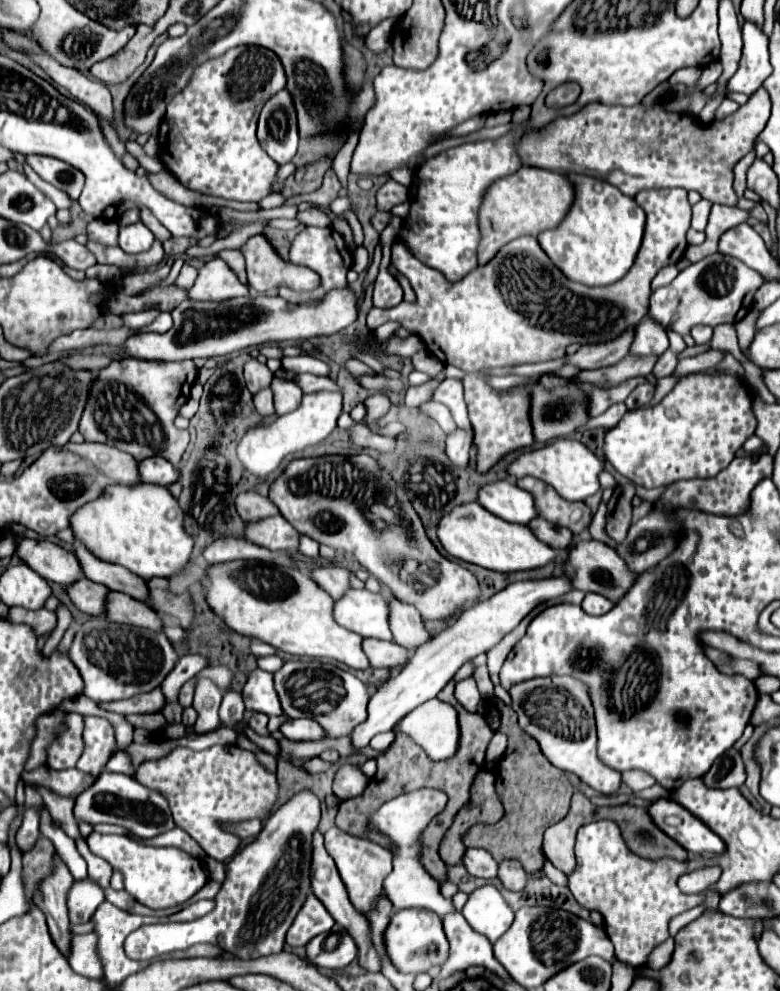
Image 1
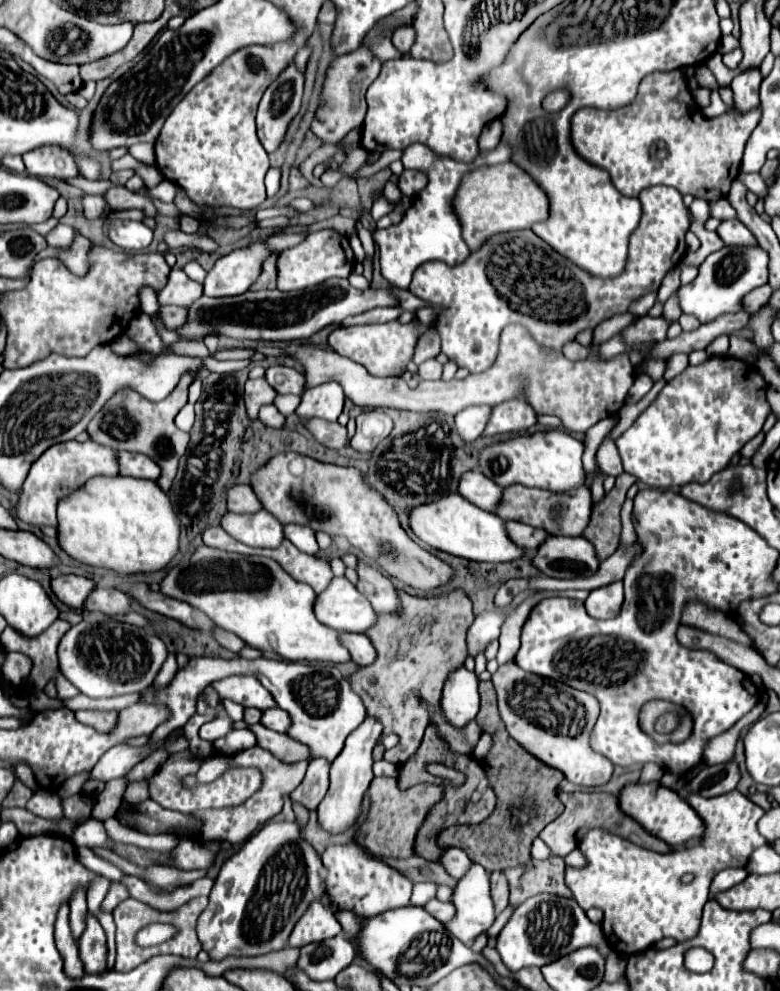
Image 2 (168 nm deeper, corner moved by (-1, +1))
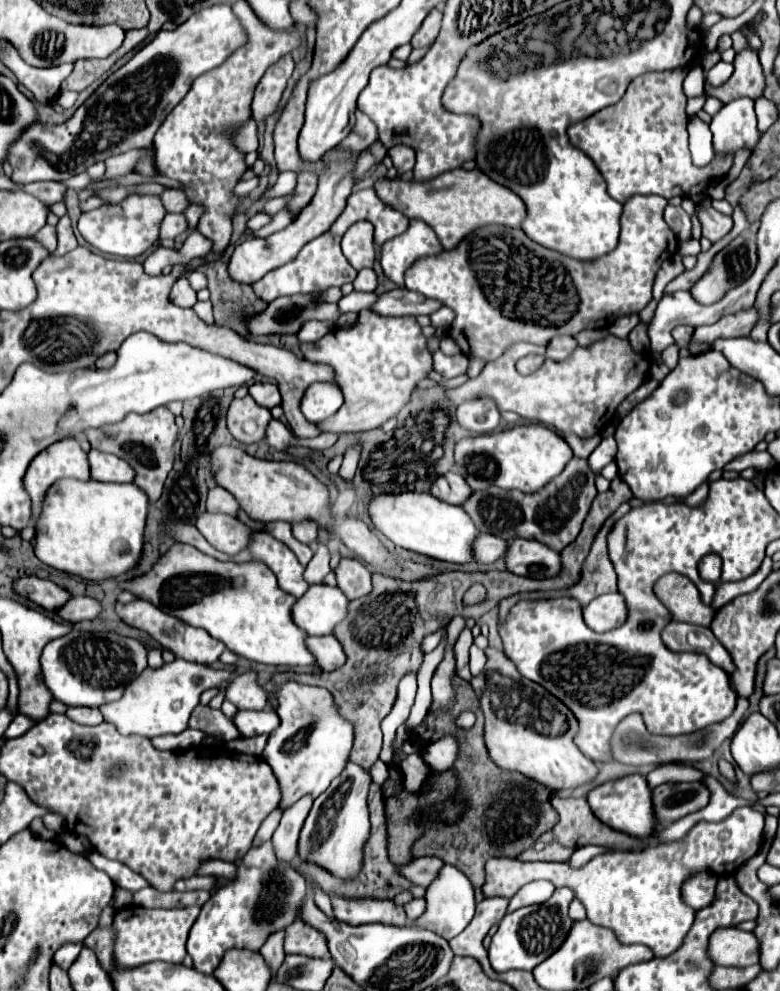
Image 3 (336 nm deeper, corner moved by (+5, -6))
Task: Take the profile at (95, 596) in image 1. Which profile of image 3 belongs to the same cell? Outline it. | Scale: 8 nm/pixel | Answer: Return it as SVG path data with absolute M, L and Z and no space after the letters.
M37 576L19 578L15 582L15 590L45 610L59 610L71 598L71 594L65 588L49 580L41 580Z

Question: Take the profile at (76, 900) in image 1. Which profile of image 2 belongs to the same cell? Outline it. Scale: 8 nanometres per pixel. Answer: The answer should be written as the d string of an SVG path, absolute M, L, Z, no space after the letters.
M87 915L85 933L79 939L79 957L81 957L87 973L105 973L107 971L105 933L93 915Z

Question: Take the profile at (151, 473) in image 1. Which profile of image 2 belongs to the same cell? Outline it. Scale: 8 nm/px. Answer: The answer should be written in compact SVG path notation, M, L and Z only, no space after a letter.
M121 451L119 453L119 475L127 475L127 477L139 477L139 479L157 479L159 477L159 465L141 455L141 453L129 453L129 451Z

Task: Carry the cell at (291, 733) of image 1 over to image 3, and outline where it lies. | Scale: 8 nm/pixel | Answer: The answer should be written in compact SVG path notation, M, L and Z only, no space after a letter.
M271 708L261 712L237 712L233 722L237 722L237 728L245 738L257 734L271 734L279 726L279 718Z

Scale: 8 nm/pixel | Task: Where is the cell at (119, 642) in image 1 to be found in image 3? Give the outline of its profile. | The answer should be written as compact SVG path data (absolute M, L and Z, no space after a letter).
M71 630L69 634L51 640L41 654L41 672L45 686L53 698L67 706L91 706L99 708L107 702L119 700L125 688L141 676L147 668L147 650L135 638L125 638L115 632L81 632Z

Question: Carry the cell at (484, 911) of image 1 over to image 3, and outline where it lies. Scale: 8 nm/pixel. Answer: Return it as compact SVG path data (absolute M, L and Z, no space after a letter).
M449 864L441 868L437 880L427 888L425 900L427 900L425 916L421 916L421 920L415 920L413 924L427 928L445 940L451 940L457 934L461 934L463 928L475 916L475 888L473 888L473 884L469 882L469 878L463 872L459 872L457 868L453 868Z

